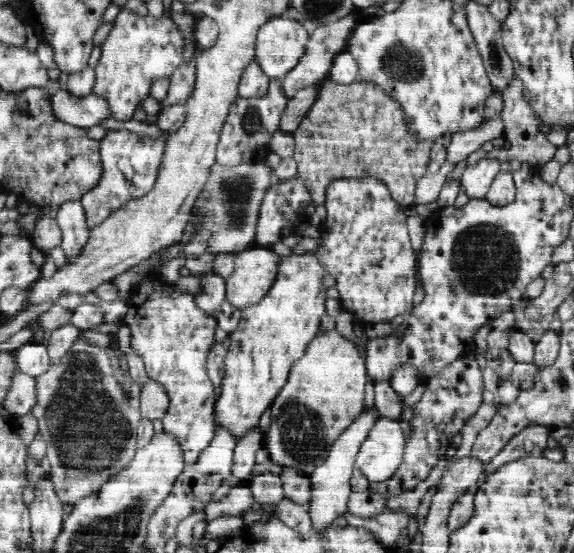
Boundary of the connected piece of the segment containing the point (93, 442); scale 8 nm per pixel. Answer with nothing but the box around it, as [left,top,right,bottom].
[31,338,141,505]

